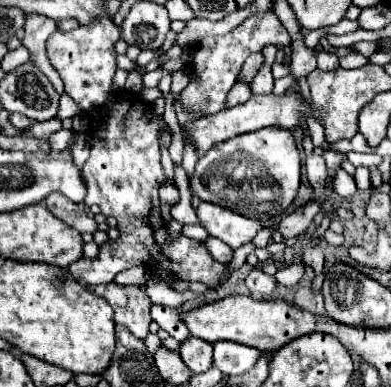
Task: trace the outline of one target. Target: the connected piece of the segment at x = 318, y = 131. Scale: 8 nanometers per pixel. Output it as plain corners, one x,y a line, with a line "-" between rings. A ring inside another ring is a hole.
306,117
307,127
310,131
312,142
315,147
322,147
324,149
329,149
329,144
325,140
324,128
318,123
313,117

